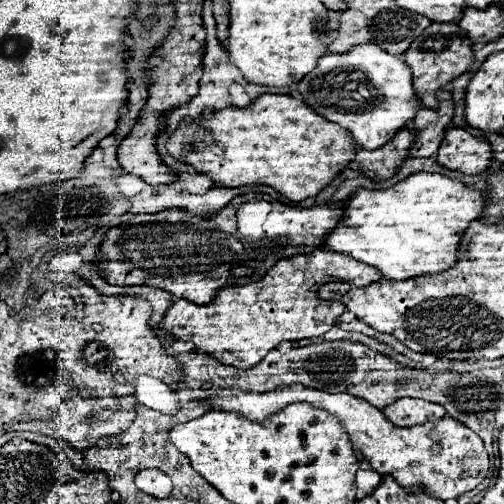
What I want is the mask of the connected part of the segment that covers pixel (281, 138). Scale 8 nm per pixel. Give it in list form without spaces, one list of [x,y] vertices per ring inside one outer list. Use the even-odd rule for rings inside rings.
[[[262,94],[244,108],[228,106],[196,120],[184,118],[168,138],[166,150],[174,160],[192,166],[196,172],[212,178],[218,186],[234,188],[242,184],[266,184],[288,200],[300,202],[316,196],[334,180],[334,176],[352,160],[356,142],[344,128],[316,114],[300,98],[288,94]],[[208,126],[232,128],[232,146],[218,144]]]

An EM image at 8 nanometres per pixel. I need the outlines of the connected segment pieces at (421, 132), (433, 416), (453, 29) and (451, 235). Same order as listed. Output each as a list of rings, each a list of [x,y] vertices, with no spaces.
[[[440,110],[432,112],[420,112],[414,118],[414,132],[416,132],[416,140],[408,150],[408,158],[428,158],[432,154],[436,154],[442,138],[444,138],[444,130],[450,126],[450,112]]]
[[[400,398],[394,404],[382,408],[382,414],[396,426],[414,426],[428,420],[440,420],[446,410],[440,404],[424,402],[420,398]]]
[[[432,22],[422,36],[418,36],[412,46],[402,54],[404,62],[408,64],[412,72],[412,86],[416,90],[416,96],[424,108],[438,108],[438,102],[434,98],[436,90],[448,84],[452,78],[460,76],[462,72],[470,70],[472,66],[472,44],[462,36],[462,30],[454,22]]]
[[[416,172],[386,190],[358,188],[354,194],[350,194],[348,202],[342,208],[344,216],[338,220],[338,226],[324,236],[324,248],[370,264],[388,280],[406,280],[420,274],[440,272],[456,262],[456,248],[460,236],[472,220],[480,218],[484,204],[486,204],[484,190],[464,186],[460,180],[452,180],[440,174]]]

